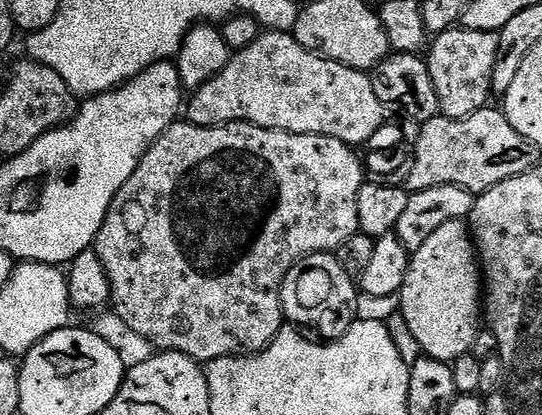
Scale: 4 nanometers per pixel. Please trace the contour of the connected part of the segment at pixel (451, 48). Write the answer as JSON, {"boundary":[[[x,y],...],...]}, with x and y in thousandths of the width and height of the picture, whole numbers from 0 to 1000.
{"boundary":[[[851,63],[828,67],[825,77],[806,80],[792,99],[790,128],[784,137],[790,178],[797,178],[797,207],[804,207],[810,272],[836,289],[854,289],[899,258],[908,241],[908,169],[919,137],[919,80],[893,72],[863,72]]]}

